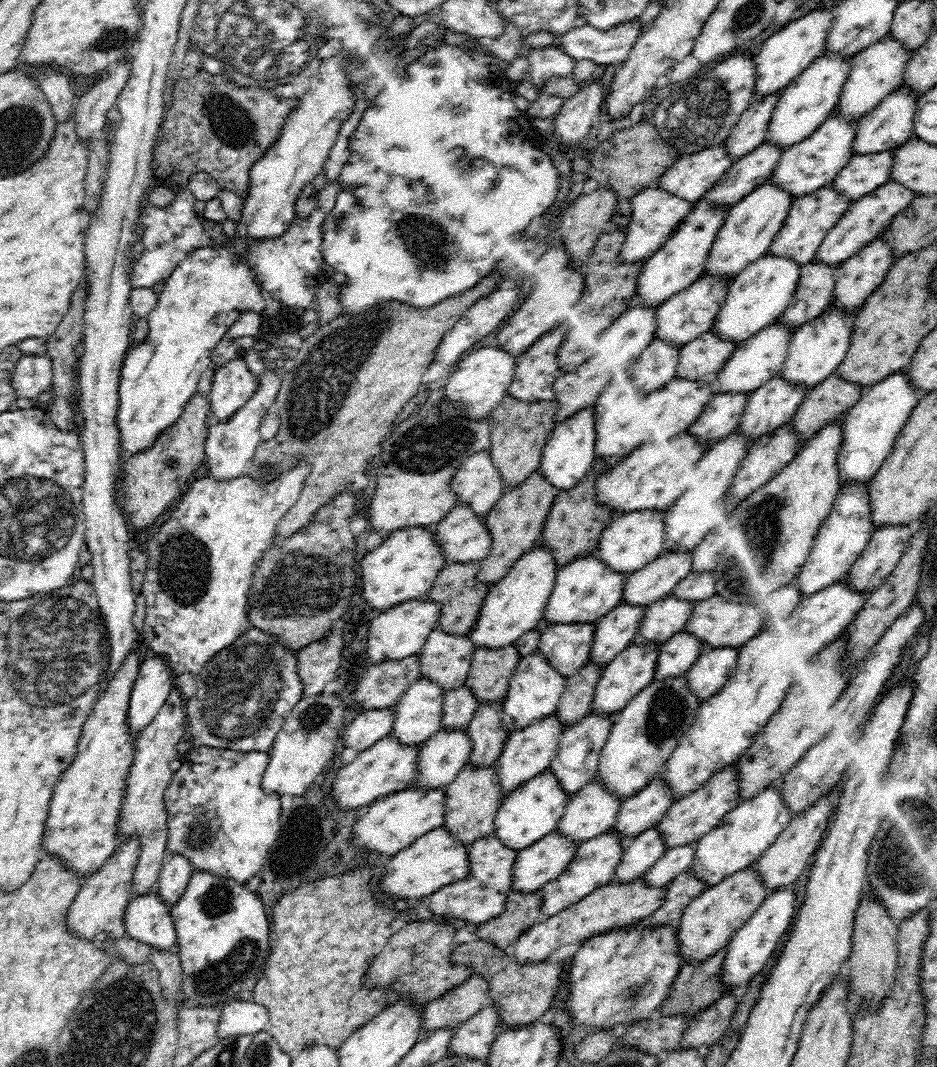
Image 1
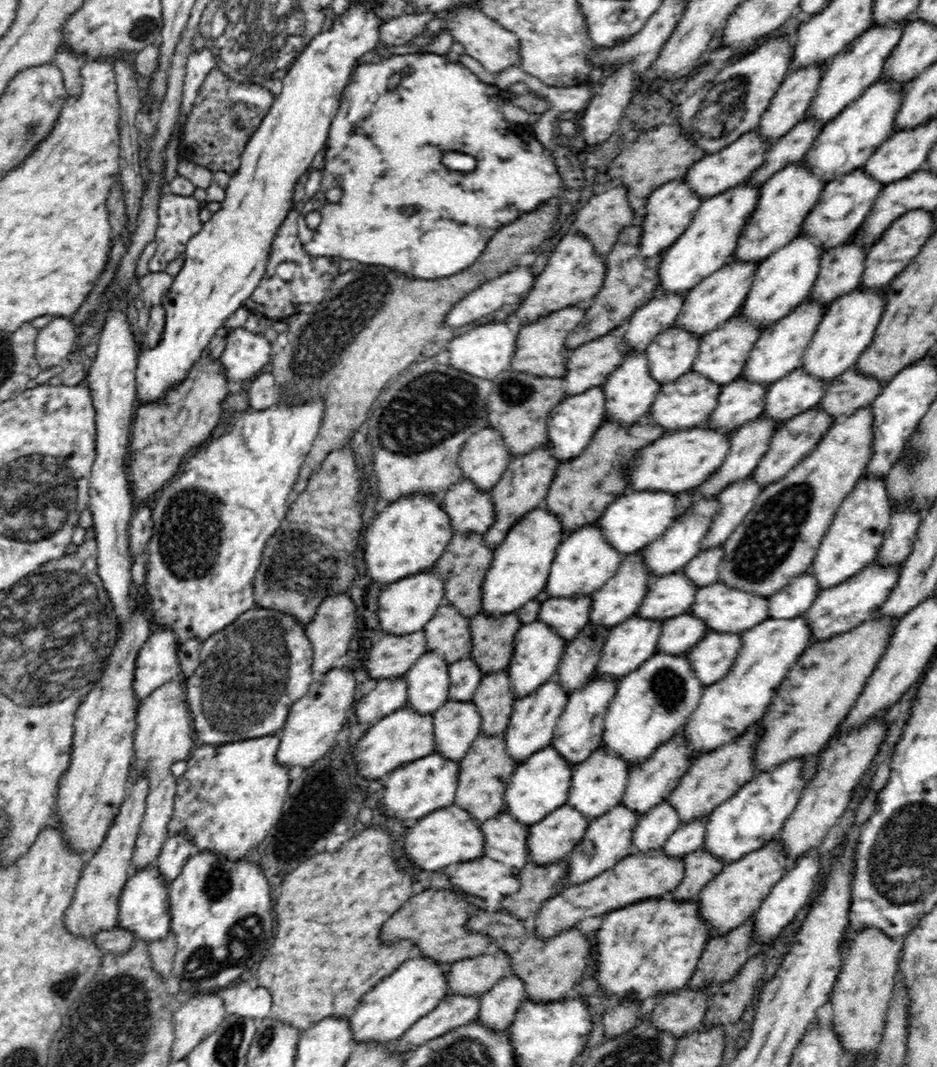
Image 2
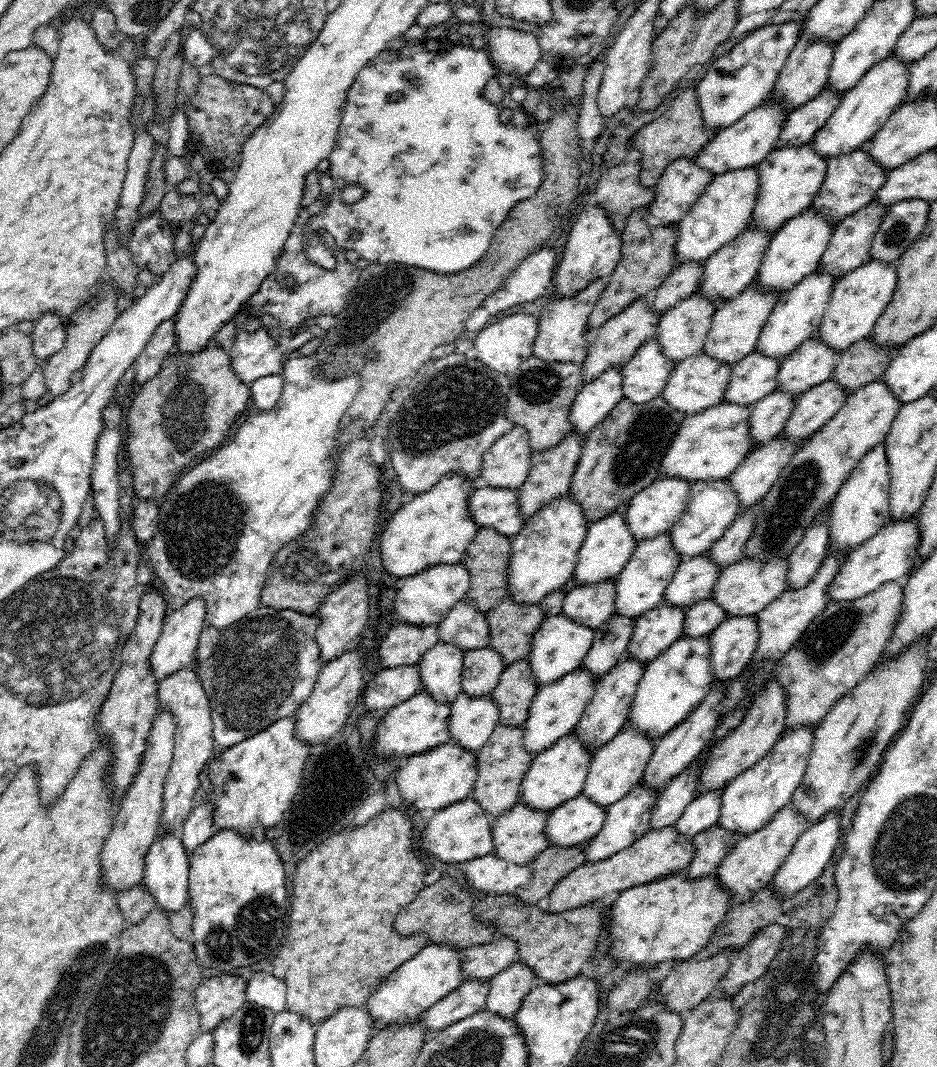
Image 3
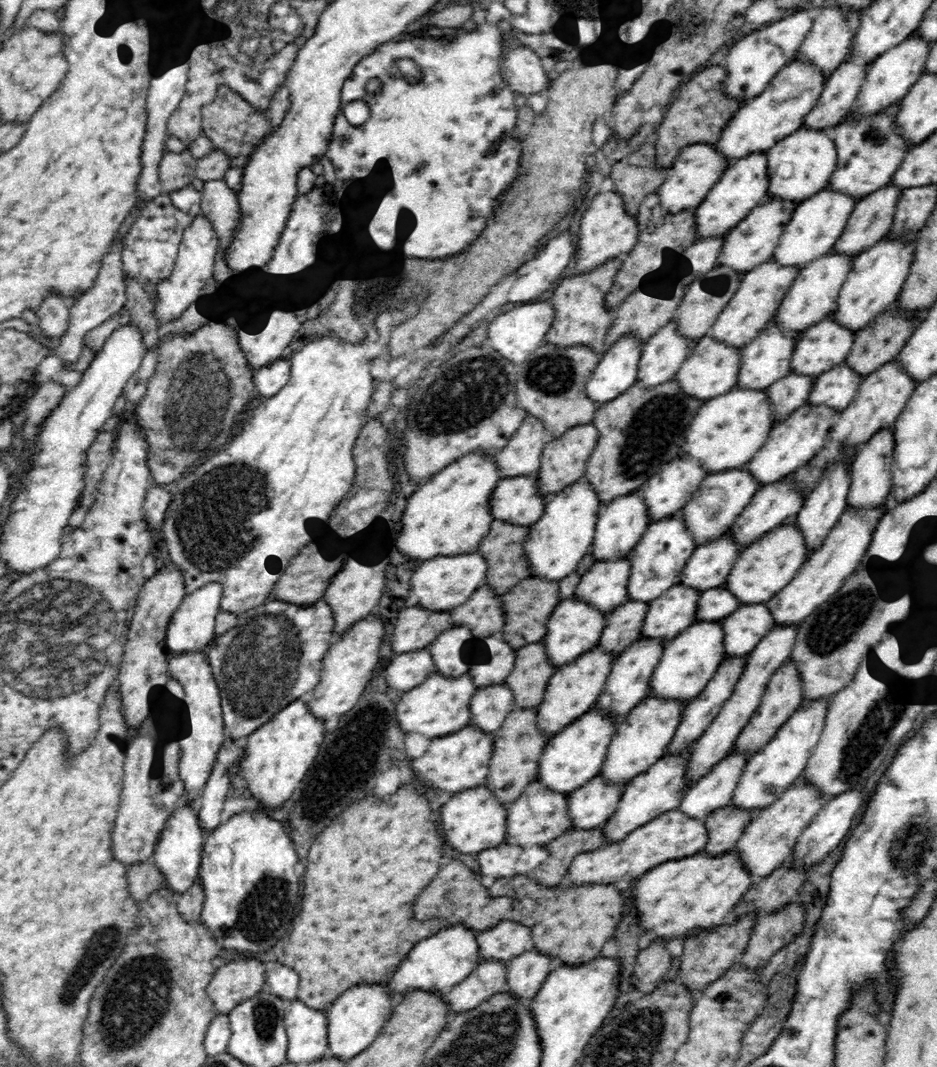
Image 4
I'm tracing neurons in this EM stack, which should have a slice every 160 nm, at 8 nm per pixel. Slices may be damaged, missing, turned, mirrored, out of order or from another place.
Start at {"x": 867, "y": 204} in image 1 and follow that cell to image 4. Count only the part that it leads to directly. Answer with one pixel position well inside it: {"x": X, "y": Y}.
{"x": 934, "y": 162}

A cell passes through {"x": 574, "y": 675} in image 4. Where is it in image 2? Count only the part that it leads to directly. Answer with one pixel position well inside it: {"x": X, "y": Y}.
{"x": 533, "y": 721}

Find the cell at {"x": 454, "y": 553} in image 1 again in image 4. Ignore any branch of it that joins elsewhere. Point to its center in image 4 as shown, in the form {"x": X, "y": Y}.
{"x": 519, "y": 500}

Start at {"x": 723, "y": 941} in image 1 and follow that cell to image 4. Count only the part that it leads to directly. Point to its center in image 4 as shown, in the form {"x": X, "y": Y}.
{"x": 770, "y": 839}

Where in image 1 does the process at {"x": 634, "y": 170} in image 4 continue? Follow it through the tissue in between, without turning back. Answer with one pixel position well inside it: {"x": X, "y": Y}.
{"x": 589, "y": 215}

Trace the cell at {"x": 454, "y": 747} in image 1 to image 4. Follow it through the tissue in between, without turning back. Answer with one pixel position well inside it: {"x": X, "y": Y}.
{"x": 492, "y": 704}

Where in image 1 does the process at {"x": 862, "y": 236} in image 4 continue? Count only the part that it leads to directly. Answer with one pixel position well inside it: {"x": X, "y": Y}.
{"x": 816, "y": 290}

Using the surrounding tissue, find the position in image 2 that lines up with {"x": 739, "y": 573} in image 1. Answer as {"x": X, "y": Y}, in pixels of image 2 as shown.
{"x": 728, "y": 574}

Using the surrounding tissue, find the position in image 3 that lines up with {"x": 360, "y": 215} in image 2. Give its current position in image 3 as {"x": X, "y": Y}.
{"x": 373, "y": 222}

